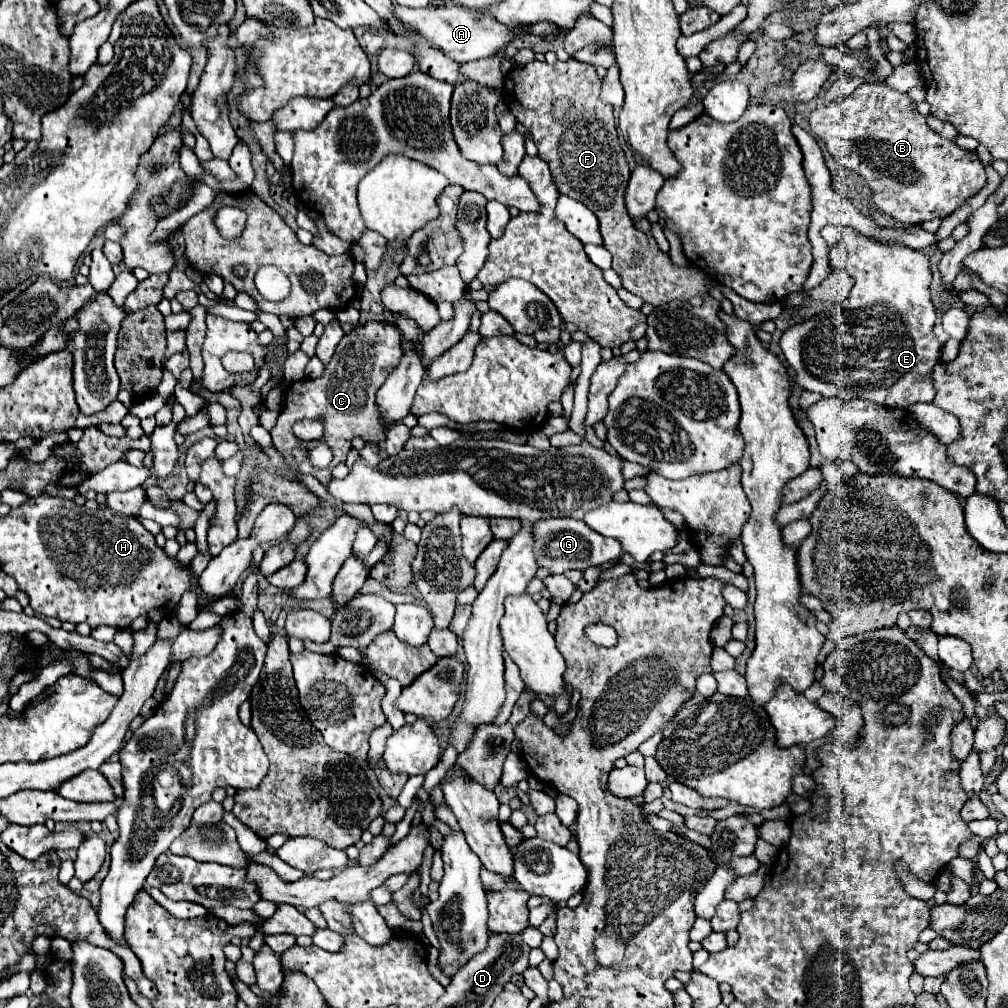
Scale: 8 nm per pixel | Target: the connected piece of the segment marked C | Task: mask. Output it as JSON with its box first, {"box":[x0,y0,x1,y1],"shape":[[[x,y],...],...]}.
{"box":[271,320,403,486],"shape":[[[371,320],[367,324],[359,324],[351,330],[351,334],[345,334],[343,336],[343,342],[337,344],[337,350],[331,358],[331,362],[325,366],[325,374],[321,378],[303,378],[299,382],[293,382],[285,388],[285,404],[283,404],[283,410],[277,418],[277,424],[275,428],[271,430],[271,436],[273,436],[273,446],[283,454],[285,458],[285,464],[291,466],[291,448],[295,446],[303,446],[305,450],[313,448],[315,442],[305,442],[305,440],[299,440],[295,434],[293,434],[293,424],[297,420],[303,420],[303,418],[319,418],[323,420],[325,424],[325,434],[323,434],[323,442],[333,450],[333,462],[329,464],[329,468],[325,470],[315,470],[311,464],[301,464],[297,466],[297,472],[301,474],[311,474],[315,476],[317,480],[321,480],[323,486],[329,484],[331,480],[331,470],[339,464],[339,462],[345,462],[347,458],[347,452],[353,448],[353,438],[363,438],[363,442],[383,442],[385,440],[385,430],[383,430],[383,422],[381,422],[381,408],[377,406],[377,390],[385,384],[385,378],[389,378],[389,374],[395,370],[397,362],[401,362],[401,354],[403,354],[403,348],[401,348],[401,332],[395,324],[389,324],[389,322],[377,322],[377,320]]]}

